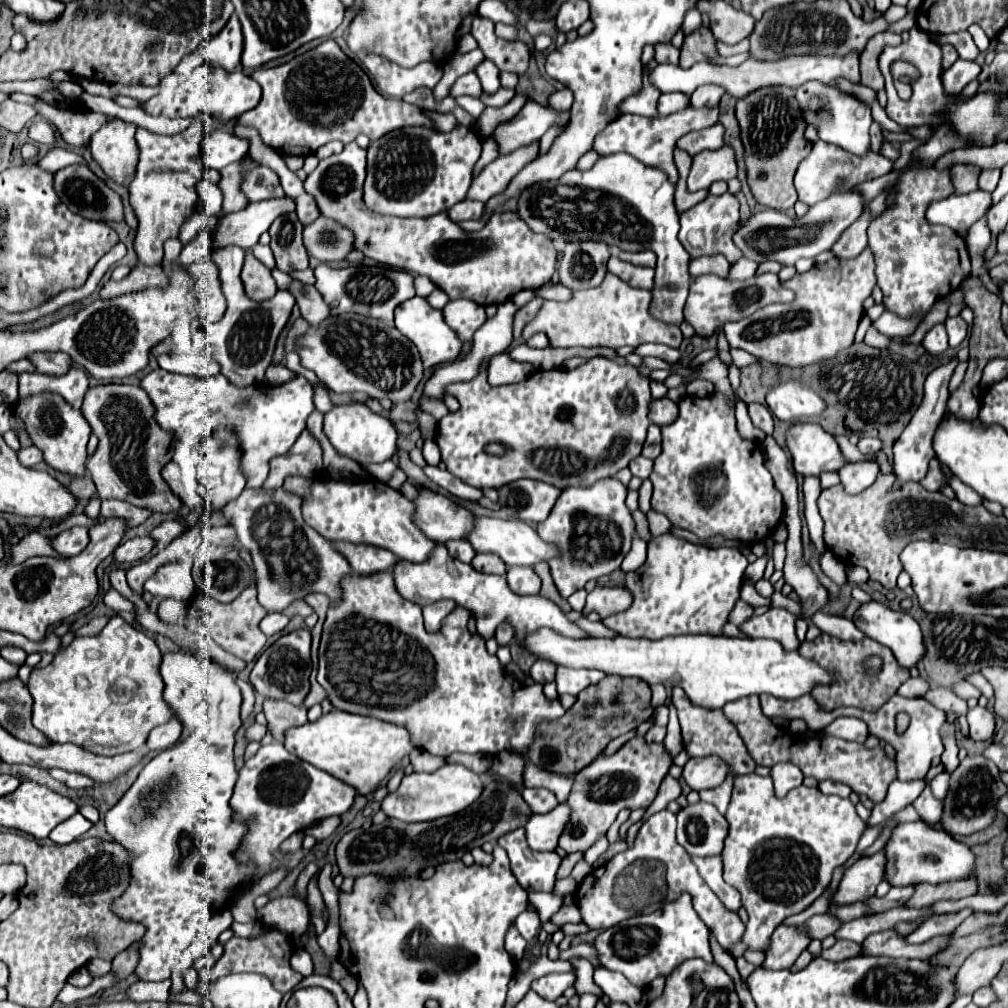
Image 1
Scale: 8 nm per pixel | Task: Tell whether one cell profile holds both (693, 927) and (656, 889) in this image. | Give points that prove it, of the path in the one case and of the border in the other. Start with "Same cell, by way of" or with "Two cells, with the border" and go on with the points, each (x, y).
Two cells, with the border (642, 914), (660, 911), (666, 904), (681, 898), (683, 893), (688, 893), (691, 896), (694, 910), (696, 910), (698, 916), (706, 924), (710, 932)

